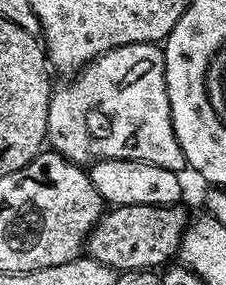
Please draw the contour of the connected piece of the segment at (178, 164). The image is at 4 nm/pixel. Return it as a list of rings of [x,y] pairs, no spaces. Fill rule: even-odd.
[[[136,43],[117,47],[86,63],[79,74],[70,79],[73,80],[66,87],[54,86],[53,96],[49,98],[47,143],[52,150],[78,165],[86,162],[86,151],[93,155],[94,160],[134,159],[151,165],[163,165],[163,169],[178,173],[186,170],[183,149],[179,149],[179,141],[171,125],[171,105],[167,101],[165,80],[165,52],[158,44]]]

